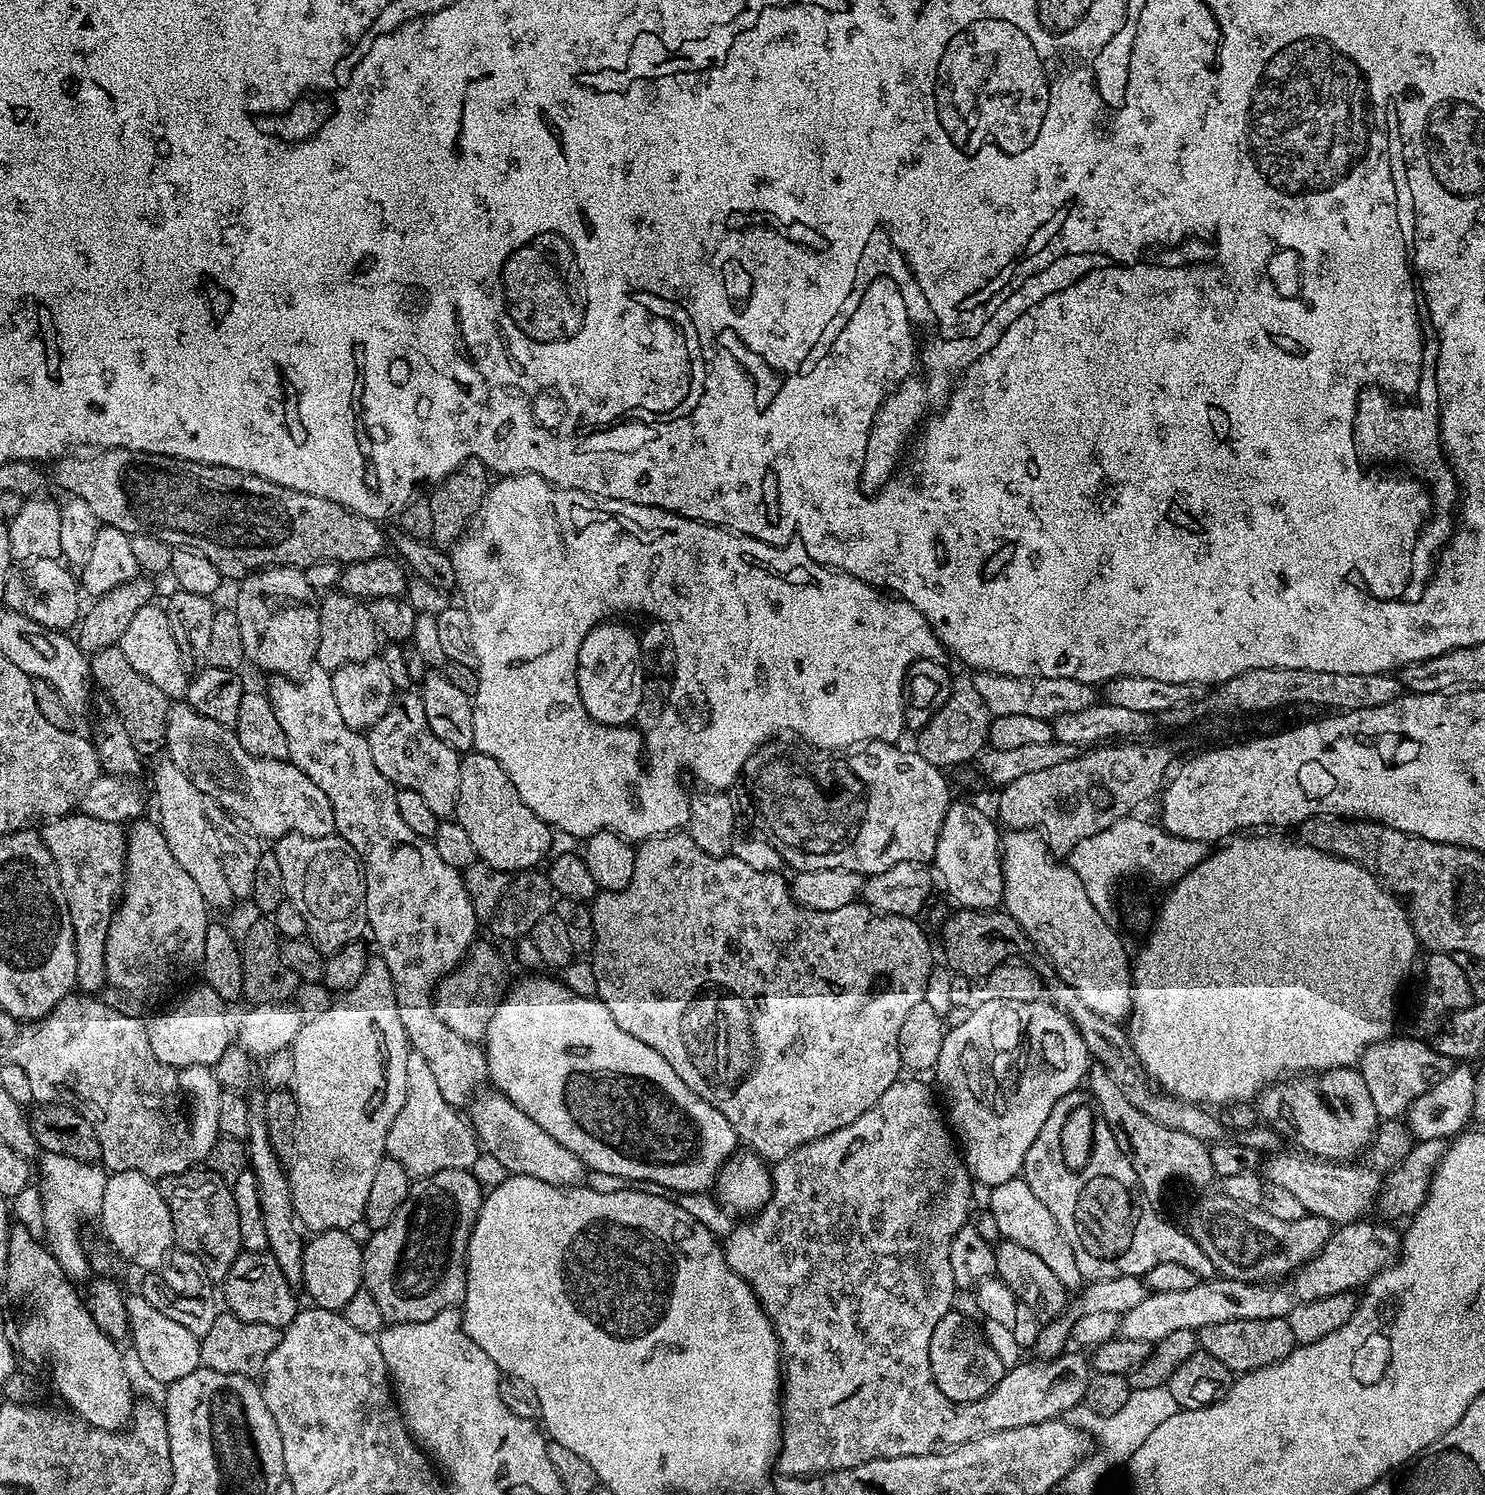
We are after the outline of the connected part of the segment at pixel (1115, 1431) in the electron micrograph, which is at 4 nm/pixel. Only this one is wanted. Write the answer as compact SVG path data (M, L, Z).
M1168 1387L1155 1388L1154 1390L1132 1390L1130 1398L1126 1398L1126 1406L1109 1416L1097 1416L1091 1408L1081 1406L1075 1409L1074 1419L1075 1427L1096 1436L1100 1439L1100 1452L1104 1455L1104 1460L1108 1464L1116 1464L1127 1461L1129 1456L1154 1434L1155 1428L1162 1426L1166 1418L1170 1418L1177 1412L1176 1403L1170 1394Z

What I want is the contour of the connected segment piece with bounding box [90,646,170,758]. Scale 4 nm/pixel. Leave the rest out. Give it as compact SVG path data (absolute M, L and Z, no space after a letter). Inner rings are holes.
M119 646L91 653L90 667L95 687L99 691L101 688L108 695L108 700L112 703L111 711L122 722L122 726L126 726L126 734L130 734L134 750L138 750L142 758L159 757L166 748L166 720L170 707L168 696L162 694L154 682L146 682L146 678L142 678L142 674L130 666L126 654L122 654Z

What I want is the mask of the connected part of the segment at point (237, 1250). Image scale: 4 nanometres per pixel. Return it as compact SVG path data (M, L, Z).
M189 1170L177 1176L166 1176L159 1181L158 1185L165 1198L166 1206L169 1207L175 1243L183 1251L199 1258L209 1280L222 1282L226 1278L230 1266L234 1266L234 1262L239 1258L242 1251L240 1231L238 1230L238 1206L234 1206L234 1194L230 1185L207 1170L201 1170L201 1172Z

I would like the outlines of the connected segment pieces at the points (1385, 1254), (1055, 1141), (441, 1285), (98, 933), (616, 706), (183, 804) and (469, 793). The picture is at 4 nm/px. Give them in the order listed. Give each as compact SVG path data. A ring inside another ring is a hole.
M1368 1223L1337 1227L1317 1256L1312 1257L1291 1278L1277 1284L1247 1284L1241 1280L1208 1278L1190 1290L1174 1290L1173 1293L1153 1291L1145 1300L1138 1302L1134 1310L1119 1317L1119 1335L1125 1340L1141 1340L1155 1345L1178 1330L1196 1332L1235 1320L1287 1318L1300 1304L1356 1290L1352 1288L1363 1289L1377 1274L1396 1263L1402 1247L1401 1233L1396 1233L1391 1223Z
M1069 1098L1050 1110L1050 1118L1046 1118L1042 1130L1038 1130L1034 1146L1030 1146L1026 1152L1022 1178L1030 1190L1034 1190L1038 1202L1042 1202L1042 1206L1054 1214L1054 1222L1058 1222L1062 1234L1066 1234L1074 1250L1074 1258L1078 1260L1081 1277L1088 1278L1093 1274L1103 1278L1143 1277L1160 1263L1181 1263L1199 1278L1207 1277L1213 1271L1210 1258L1202 1254L1202 1246L1194 1243L1191 1236L1181 1229L1180 1233L1170 1221L1163 1220L1156 1213L1157 1205L1147 1200L1134 1166L1119 1149L1114 1134L1107 1127L1099 1129L1092 1146L1092 1156L1083 1168L1069 1168L1064 1161L1060 1139L1068 1115L1077 1107L1077 1101ZM1093 1184L1116 1184L1116 1188L1122 1188L1127 1193L1128 1204L1108 1204L1108 1208L1096 1208L1096 1204L1092 1204L1092 1196L1089 1196Z
M466 1168L442 1170L427 1177L423 1182L416 1182L409 1187L406 1202L390 1218L386 1226L371 1233L364 1249L363 1287L374 1294L378 1310L382 1310L385 1321L393 1324L413 1324L426 1322L447 1308L463 1305L466 1294L466 1270L468 1269L468 1247L478 1214L484 1205L485 1189L480 1189L473 1173Z
M83 814L61 816L45 824L48 825L42 828L44 844L58 866L74 930L76 988L84 994L96 994L104 987L106 934L122 895L128 837L121 825Z
M601 622L584 636L582 646L579 647L578 662L576 663L576 685L579 688L580 705L586 709L592 720L608 727L625 727L632 722L632 718L639 712L644 700L644 664L640 642L635 634L620 624ZM610 658L626 658L626 664L612 662Z
M164 758L159 761L156 773L152 776L152 788L156 791L156 808L160 811L158 827L160 833L166 838L166 846L170 846L170 854L174 854L174 862L194 878L198 890L202 890L202 898L208 904L209 909L228 908L234 904L234 897L230 885L222 874L222 858L218 846L218 834L214 826L210 826L210 818L206 814L206 806L209 801L174 766L172 761Z
M475 750L467 753L460 761L458 802L454 819L462 826L462 830L466 830L470 842L474 842L477 857L483 863L509 874L535 869L540 866L540 863L543 865L549 859L552 851L552 828L549 824L542 818L538 818L538 814L534 814L534 810L530 810L530 806L526 806L526 802L522 802L518 790L514 790L514 782L510 782L510 778L506 774L506 770L502 770L502 766L498 766L498 762L494 762L494 758Z

